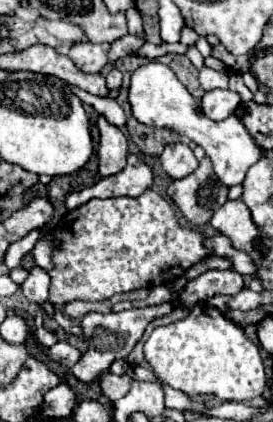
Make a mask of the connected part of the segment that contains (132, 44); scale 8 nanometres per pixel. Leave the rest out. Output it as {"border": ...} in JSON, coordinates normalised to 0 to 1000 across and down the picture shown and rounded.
{"border":[[[480,81],[421,95],[407,104],[407,118],[399,118],[399,152],[414,152],[421,142],[436,142],[443,133],[495,128],[516,114],[524,100],[531,100],[531,85],[480,85]]]}

